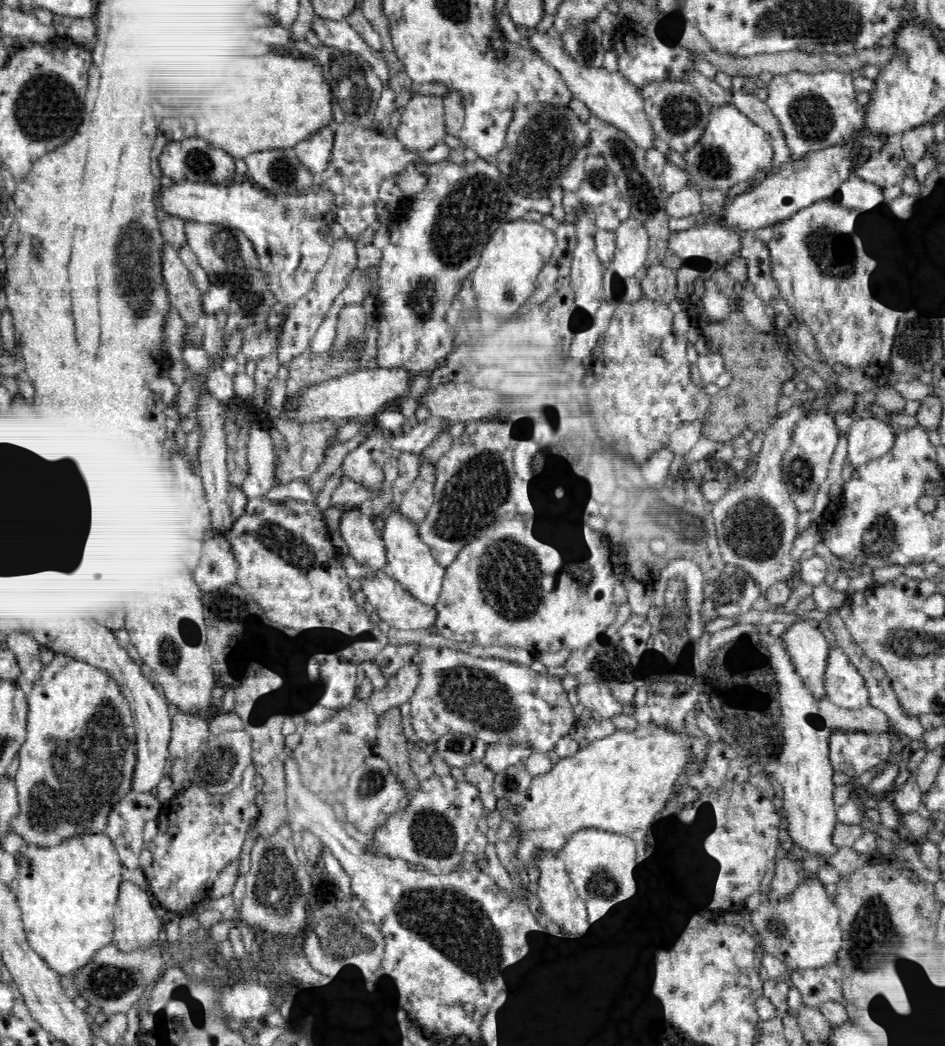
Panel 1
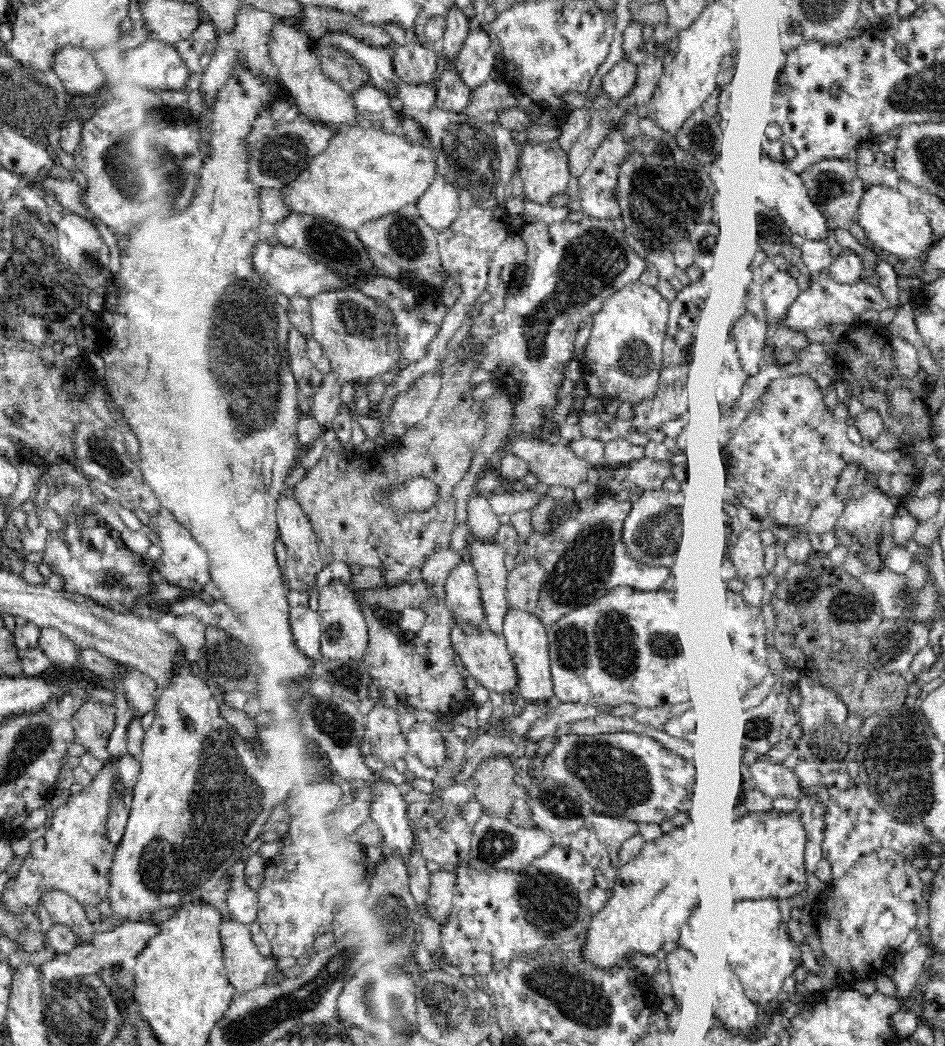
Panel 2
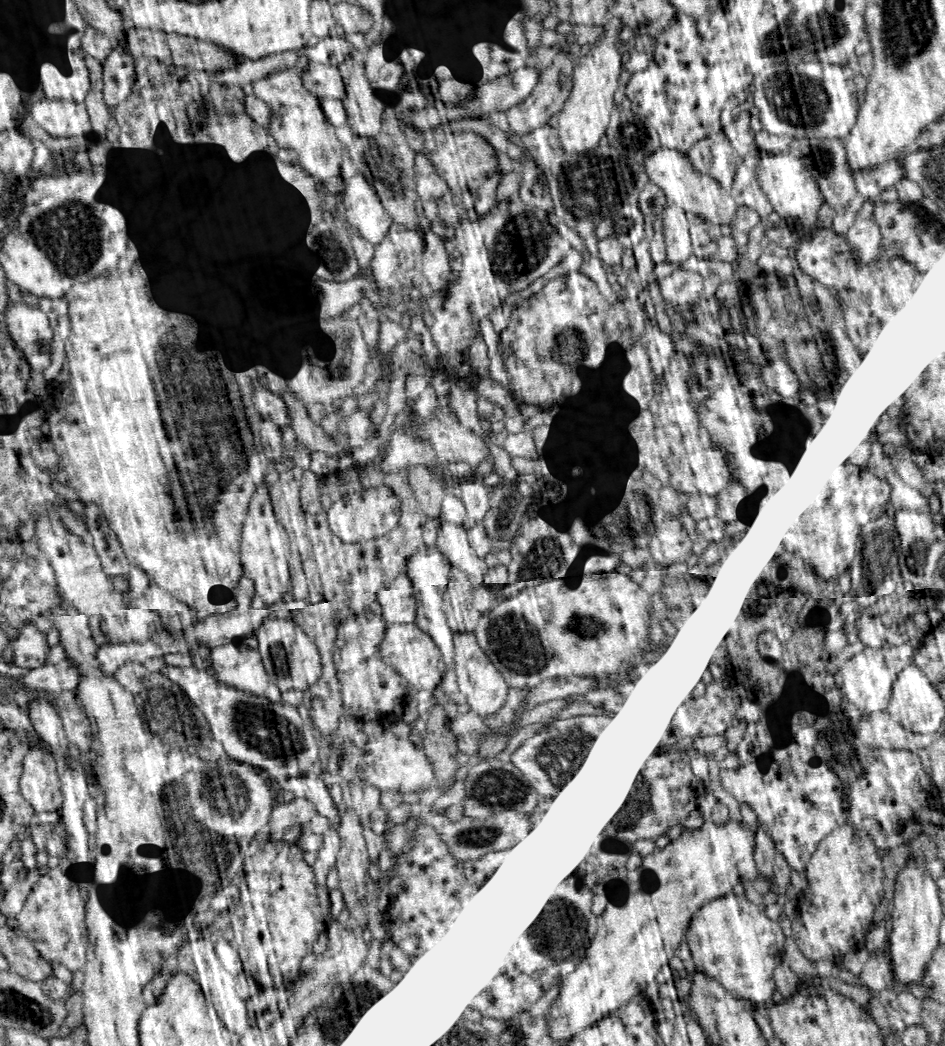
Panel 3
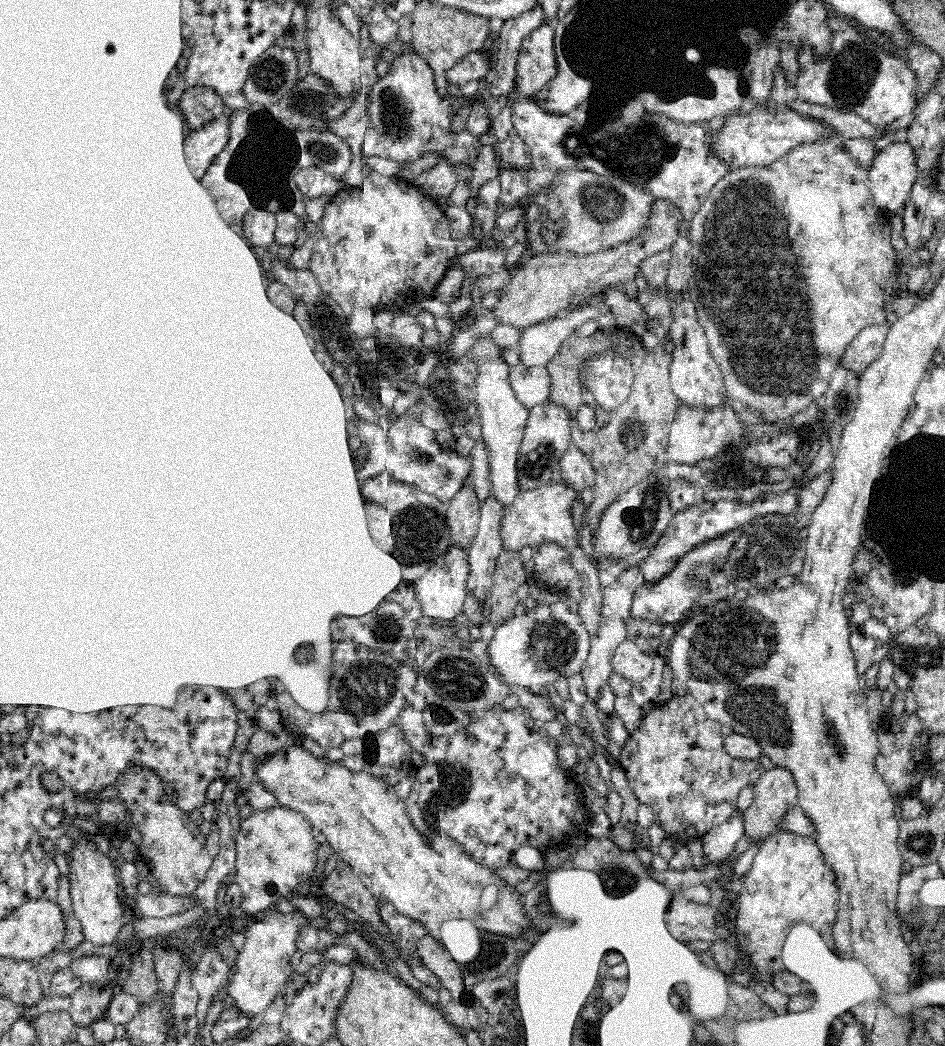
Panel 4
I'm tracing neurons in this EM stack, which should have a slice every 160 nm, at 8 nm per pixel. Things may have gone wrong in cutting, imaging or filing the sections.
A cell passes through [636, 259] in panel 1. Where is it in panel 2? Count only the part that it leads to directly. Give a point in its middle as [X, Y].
[780, 291]

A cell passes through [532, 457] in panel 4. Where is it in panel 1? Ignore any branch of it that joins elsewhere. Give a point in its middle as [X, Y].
[356, 530]

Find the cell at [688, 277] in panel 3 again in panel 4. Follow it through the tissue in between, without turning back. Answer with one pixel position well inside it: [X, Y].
[260, 227]

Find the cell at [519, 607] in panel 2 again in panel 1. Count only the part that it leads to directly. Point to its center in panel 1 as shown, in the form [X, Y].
[417, 498]

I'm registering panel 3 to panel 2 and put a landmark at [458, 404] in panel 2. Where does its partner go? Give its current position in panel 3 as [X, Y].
[411, 420]

